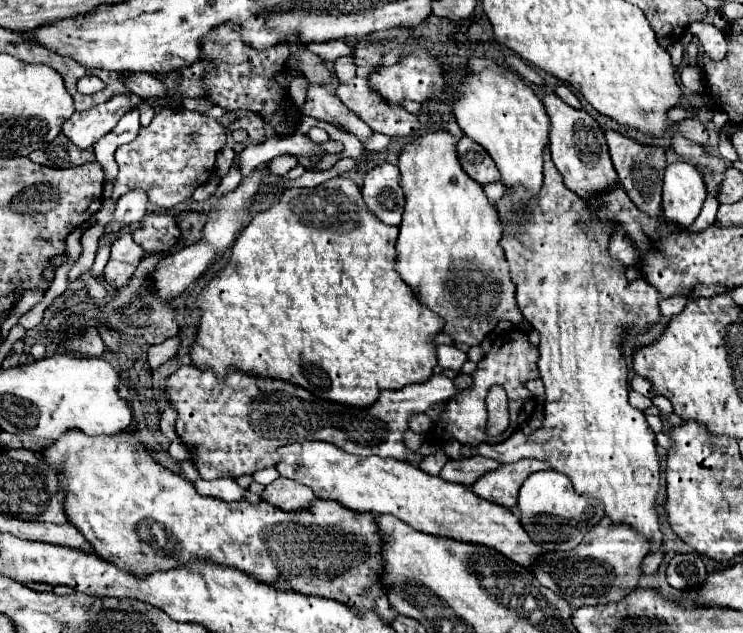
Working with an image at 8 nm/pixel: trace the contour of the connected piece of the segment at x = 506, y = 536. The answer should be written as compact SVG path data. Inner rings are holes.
M317 440L289 444L277 452L283 456L283 460L275 466L277 472L309 486L317 498L335 500L355 512L393 514L425 534L483 544L527 570L531 570L531 566L543 554L543 550L529 538L519 518L509 508L485 502L477 498L471 488L431 476L413 464L381 456L357 458L337 450L337 446L329 442Z

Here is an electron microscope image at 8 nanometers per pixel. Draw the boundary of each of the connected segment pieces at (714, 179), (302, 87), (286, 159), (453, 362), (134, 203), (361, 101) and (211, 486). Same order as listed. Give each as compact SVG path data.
M673 134L671 136L671 144L673 144L673 150L679 154L679 156L685 156L685 158L691 158L693 166L699 170L705 186L707 186L707 192L717 198L717 192L719 192L719 186L725 178L725 170L727 170L727 164L721 156L713 156L709 152L705 152L705 148L697 142L691 142L687 138L683 138L681 134Z
M297 70L297 78L293 78L291 86L289 86L289 96L295 102L295 106L299 106L299 108L303 106L305 96L307 96L307 88L309 88L309 82L307 82L305 74Z
M277 156L277 158L273 158L271 162L267 162L267 168L269 168L273 174L283 176L283 174L287 174L291 168L295 168L295 164L297 164L295 156Z
M453 344L451 346L437 346L437 360L439 360L439 366L443 366L445 370L459 372L463 362L467 360L467 354Z
M141 190L129 192L123 198L119 198L117 208L113 212L113 218L105 226L105 234L121 232L129 224L139 222L147 214L147 204L149 204L149 200L145 198L145 194L141 194Z
M353 78L339 84L337 96L359 118L363 118L375 132L387 136L413 136L419 130L419 122L413 114L401 106L389 106L383 102L365 78Z
M223 478L223 480L195 480L193 482L195 490L201 496L211 496L211 498L219 498L223 502L235 502L243 498L243 488L237 486L237 482L233 478Z

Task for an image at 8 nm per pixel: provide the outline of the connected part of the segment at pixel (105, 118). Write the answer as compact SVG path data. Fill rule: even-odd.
M115 94L109 98L105 104L97 104L89 110L75 112L65 124L63 124L63 134L75 142L79 148L91 148L99 138L103 138L107 132L115 128L119 118L133 110L141 98L137 94Z

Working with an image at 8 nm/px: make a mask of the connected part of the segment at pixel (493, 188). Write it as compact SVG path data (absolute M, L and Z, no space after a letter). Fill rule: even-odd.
M493 182L493 184L487 184L487 186L483 186L483 190L485 190L487 198L491 200L491 204L495 204L495 202L501 198L501 194L503 194L505 186L503 186L501 182Z

